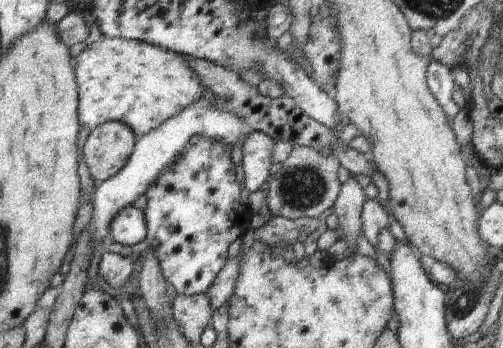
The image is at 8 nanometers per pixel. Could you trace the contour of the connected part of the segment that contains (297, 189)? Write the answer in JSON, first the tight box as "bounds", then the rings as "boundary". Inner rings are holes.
{"bounds":[265,146,341,219],"boundary":[[[295,146],[288,159],[275,166],[265,187],[267,205],[273,216],[287,219],[318,218],[327,209],[332,209],[341,191],[338,180],[339,160],[333,155],[322,155],[320,150],[307,146]]]}

